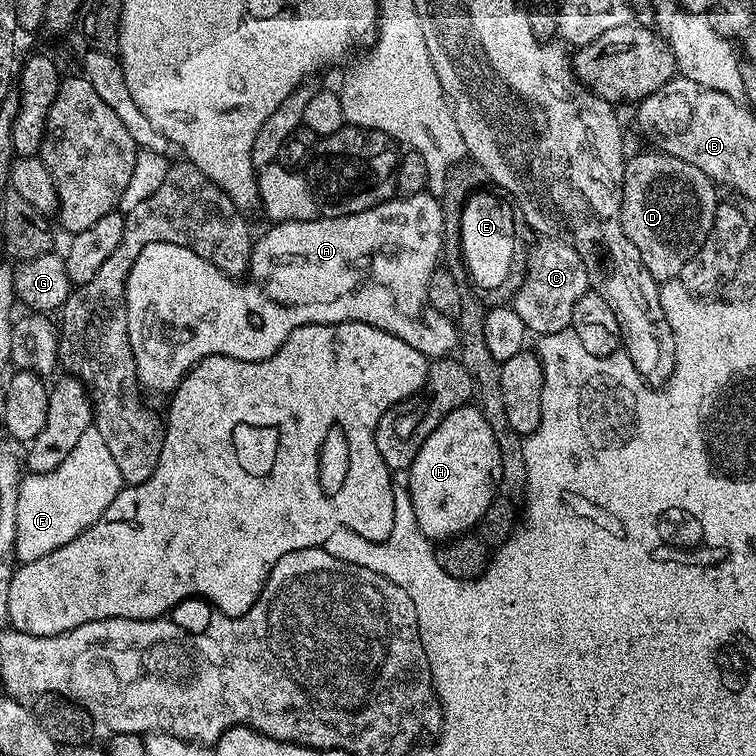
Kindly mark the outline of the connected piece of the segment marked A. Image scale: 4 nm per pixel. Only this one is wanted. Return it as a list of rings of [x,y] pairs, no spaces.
[[[425,190],[413,196],[400,196],[382,202],[370,210],[362,210],[358,214],[349,216],[320,216],[315,220],[287,220],[281,224],[273,223],[269,232],[259,233],[258,239],[252,246],[252,257],[248,263],[246,278],[233,278],[218,270],[206,258],[194,254],[186,246],[178,246],[174,242],[150,242],[150,246],[142,246],[142,254],[134,258],[134,266],[126,278],[126,330],[128,331],[128,345],[134,354],[136,379],[143,391],[175,392],[184,375],[190,371],[198,360],[207,356],[225,356],[238,358],[242,362],[258,362],[270,358],[290,338],[294,330],[311,324],[365,324],[374,326],[386,334],[394,334],[394,338],[402,338],[406,346],[414,346],[414,350],[429,358],[444,358],[455,353],[458,348],[457,325],[453,317],[438,314],[434,306],[428,304],[428,287],[430,274],[438,267],[443,253],[443,214],[440,201],[431,191]]]

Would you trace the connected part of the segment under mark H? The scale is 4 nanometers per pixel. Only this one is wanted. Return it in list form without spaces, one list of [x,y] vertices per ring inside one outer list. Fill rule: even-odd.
[[[465,406],[446,414],[438,422],[438,430],[422,442],[422,450],[418,450],[406,479],[418,530],[429,542],[447,542],[471,533],[497,499],[501,483],[498,442],[479,409]]]

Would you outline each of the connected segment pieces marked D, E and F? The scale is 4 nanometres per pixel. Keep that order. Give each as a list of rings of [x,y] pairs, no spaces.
[[[659,150],[629,155],[620,191],[620,221],[630,242],[642,254],[646,270],[658,282],[675,280],[714,226],[717,185],[698,166]]]
[[[488,190],[476,191],[468,197],[461,210],[462,264],[464,268],[466,266],[471,280],[484,292],[506,282],[516,260],[513,257],[514,218],[511,207],[506,202],[505,205],[499,195],[496,196]]]
[[[95,426],[86,430],[66,462],[49,472],[34,472],[25,475],[16,485],[16,541],[14,551],[20,564],[29,564],[54,550],[66,546],[78,534],[82,534],[114,502],[120,493],[122,481],[118,465],[110,455],[102,434]]]

